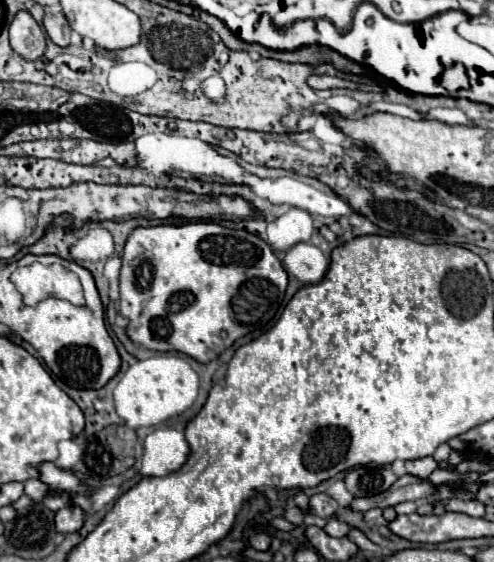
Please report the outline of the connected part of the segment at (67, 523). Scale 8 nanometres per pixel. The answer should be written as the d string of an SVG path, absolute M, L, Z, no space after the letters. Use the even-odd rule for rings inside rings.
M70 503L56 513L56 531L64 533L64 535L74 533L84 525L84 519L86 519L86 513L78 505Z

